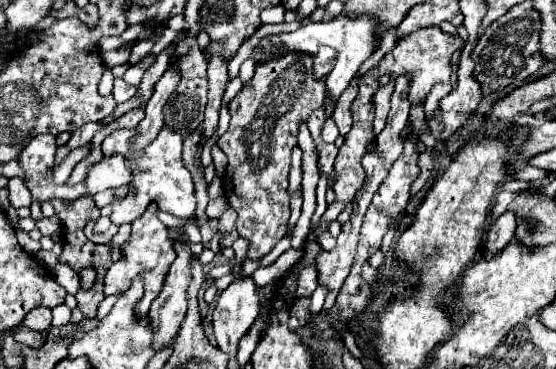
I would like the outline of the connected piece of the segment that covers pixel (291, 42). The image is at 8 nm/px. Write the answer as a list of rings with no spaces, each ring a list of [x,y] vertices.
[[[338,16],[330,22],[310,22],[310,24],[298,28],[294,32],[264,36],[258,42],[258,46],[254,48],[254,62],[260,64],[260,62],[266,62],[270,58],[278,58],[284,52],[284,48],[288,52],[294,52],[294,54],[314,56],[318,52],[318,46],[330,46],[338,52],[338,62],[336,62],[334,70],[328,74],[328,90],[330,90],[330,94],[334,94],[334,100],[338,100],[338,96],[348,88],[350,80],[358,72],[360,64],[374,52],[374,22],[370,22],[370,18]]]

